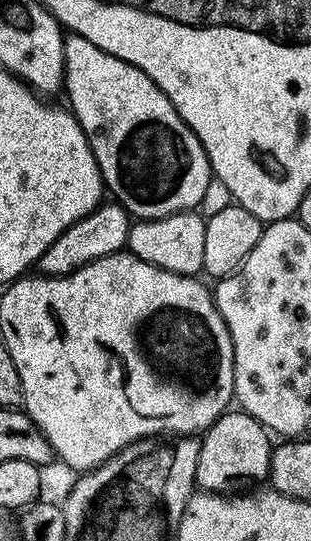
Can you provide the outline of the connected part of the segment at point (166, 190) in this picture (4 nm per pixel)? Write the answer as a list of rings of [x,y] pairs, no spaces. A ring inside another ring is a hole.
[[[66,35],[63,56],[63,92],[69,95],[68,107],[95,154],[108,195],[113,195],[110,197],[137,220],[158,220],[176,212],[194,211],[203,202],[207,182],[215,178],[213,168],[199,138],[185,125],[175,106],[171,106],[167,94],[163,94],[143,70],[131,62],[123,62],[123,58],[115,58],[115,54],[99,50],[95,42],[87,42],[82,36]]]

